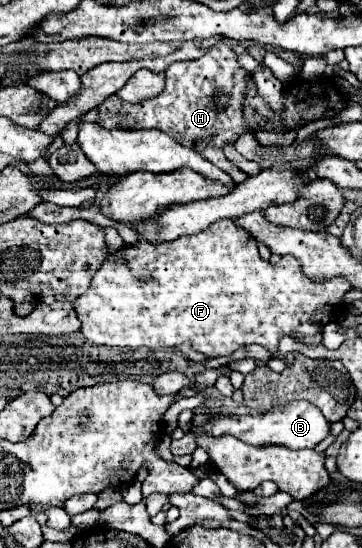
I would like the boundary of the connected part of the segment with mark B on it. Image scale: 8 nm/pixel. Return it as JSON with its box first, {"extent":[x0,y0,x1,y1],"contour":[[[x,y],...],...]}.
{"extent":[196,401,330,449],"contour":[[[294,401],[288,407],[280,407],[274,413],[264,413],[264,415],[220,415],[220,417],[210,419],[204,427],[196,427],[196,429],[212,437],[222,437],[224,433],[228,433],[256,447],[282,445],[288,449],[312,449],[324,437],[330,435],[330,423],[308,401]]]}

